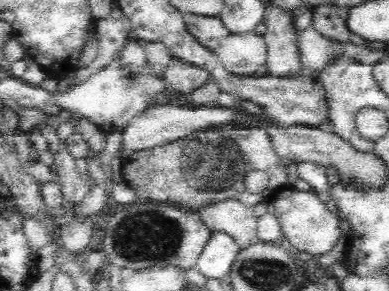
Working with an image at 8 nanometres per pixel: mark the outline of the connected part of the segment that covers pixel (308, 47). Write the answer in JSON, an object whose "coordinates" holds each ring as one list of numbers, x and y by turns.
{"coordinates":[[315,27,305,29,299,33,299,55,301,55,301,69,305,71,317,71,327,67,329,59,333,57,337,49,333,49,333,43,329,43,327,37,319,35]]}

